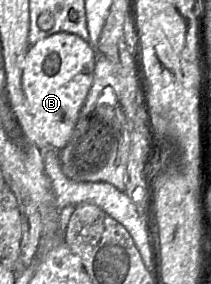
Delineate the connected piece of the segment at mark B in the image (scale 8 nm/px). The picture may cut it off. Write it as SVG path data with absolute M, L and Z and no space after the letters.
M60 32L30 46L23 62L22 88L41 143L61 150L70 141L94 78L99 52L75 34Z

